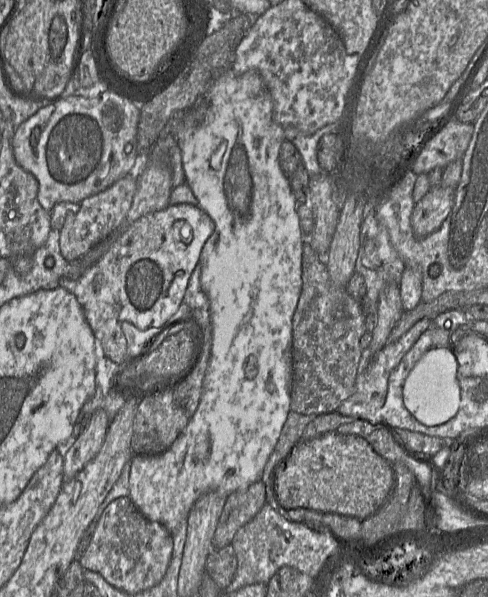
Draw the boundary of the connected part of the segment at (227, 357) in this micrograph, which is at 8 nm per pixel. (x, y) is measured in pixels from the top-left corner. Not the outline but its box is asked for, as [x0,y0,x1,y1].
[130,69,303,532]

